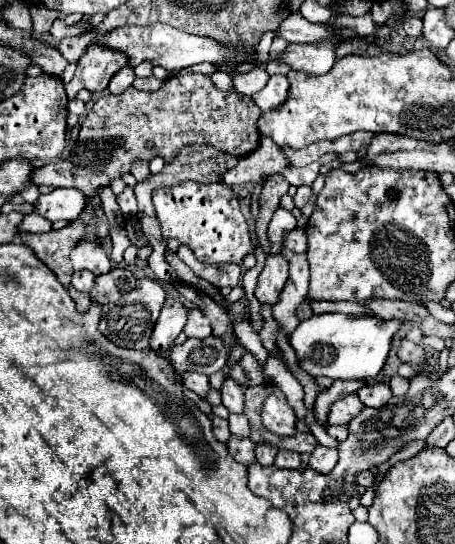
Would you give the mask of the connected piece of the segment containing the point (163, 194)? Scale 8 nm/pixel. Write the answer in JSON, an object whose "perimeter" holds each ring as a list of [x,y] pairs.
{"perimeter":[[[183,182],[177,186],[155,188],[153,204],[157,210],[157,218],[161,222],[163,236],[167,240],[177,238],[181,244],[189,246],[199,262],[239,264],[249,252],[255,250],[249,238],[247,222],[239,210],[237,196],[223,182],[217,182],[217,184]]]}

